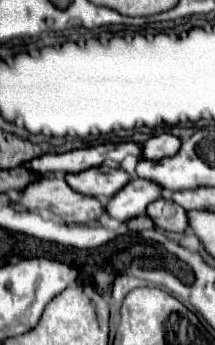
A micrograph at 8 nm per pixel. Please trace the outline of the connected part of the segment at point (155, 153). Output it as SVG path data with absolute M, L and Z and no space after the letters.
M160 134L160 136L152 136L148 142L144 142L142 146L142 158L144 160L160 160L164 156L174 156L178 152L180 146L180 138L172 136L172 134Z

